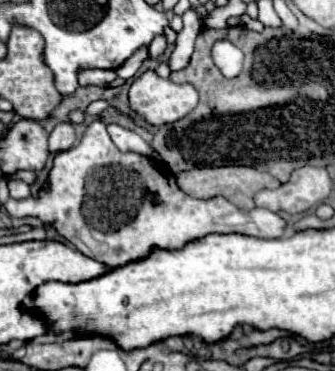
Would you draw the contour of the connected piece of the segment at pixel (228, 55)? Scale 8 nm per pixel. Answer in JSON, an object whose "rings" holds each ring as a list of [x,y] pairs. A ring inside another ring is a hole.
{"rings":[[[229,39],[215,41],[215,45],[211,49],[211,55],[213,55],[213,61],[215,61],[217,69],[225,77],[237,77],[241,73],[241,67],[243,67],[243,51],[239,51]]]}

